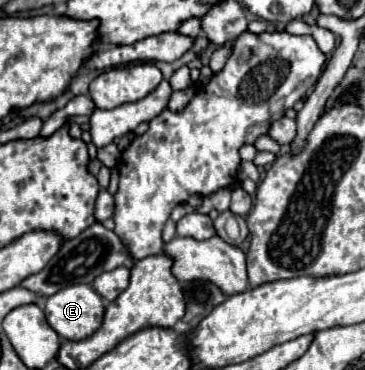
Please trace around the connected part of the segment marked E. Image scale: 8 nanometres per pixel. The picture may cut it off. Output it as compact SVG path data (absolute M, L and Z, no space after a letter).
M88 284L68 286L46 298L44 314L60 338L84 338L100 326L104 300Z

